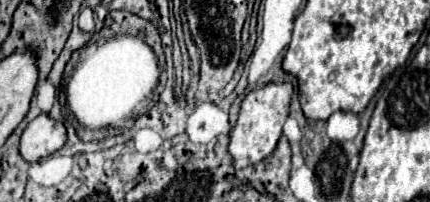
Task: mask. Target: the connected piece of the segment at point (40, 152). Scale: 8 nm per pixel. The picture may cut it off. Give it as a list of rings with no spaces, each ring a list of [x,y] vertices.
[[[39,114],[21,134],[21,156],[27,162],[39,162],[57,152],[65,140],[67,130],[63,122],[53,120],[49,114]]]

